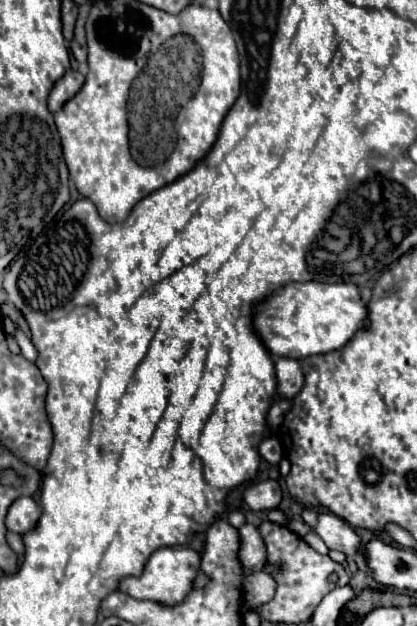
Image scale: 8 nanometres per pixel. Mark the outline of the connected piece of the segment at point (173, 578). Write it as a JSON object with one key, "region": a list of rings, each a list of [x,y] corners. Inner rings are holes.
{"region":[[[160,548],[150,556],[142,576],[124,578],[120,582],[120,590],[136,600],[154,600],[160,604],[176,606],[186,598],[188,592],[192,592],[198,570],[200,570],[200,554],[196,550],[192,550],[192,548]]]}

